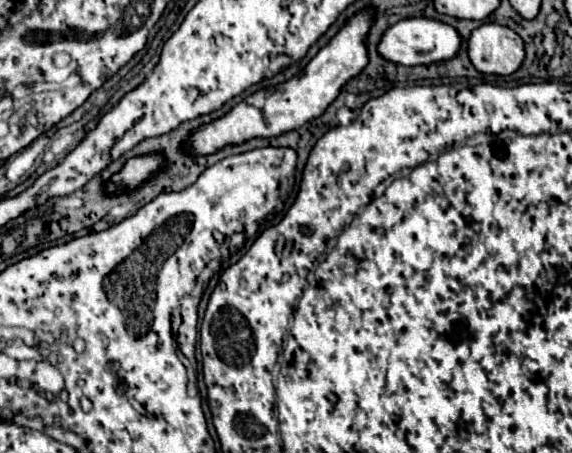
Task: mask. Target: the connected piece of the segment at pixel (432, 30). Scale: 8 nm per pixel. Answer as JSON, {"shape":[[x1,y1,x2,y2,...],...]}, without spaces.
{"shape":[[413,17,413,19,403,19,403,21,387,27,385,33,381,35,377,51,383,59,387,59,391,63,413,67,413,65,429,65,429,63,437,63,437,61,447,61,457,55,459,47,461,47,461,37,451,25,435,21,435,19]]}

